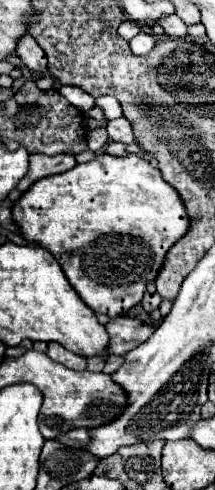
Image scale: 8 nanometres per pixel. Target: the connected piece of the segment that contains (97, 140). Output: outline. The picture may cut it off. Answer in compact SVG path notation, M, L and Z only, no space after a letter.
M95 128L95 130L91 130L89 132L89 136L87 136L87 144L89 144L89 150L91 152L97 152L99 148L103 148L105 144L107 144L107 130L105 128Z

